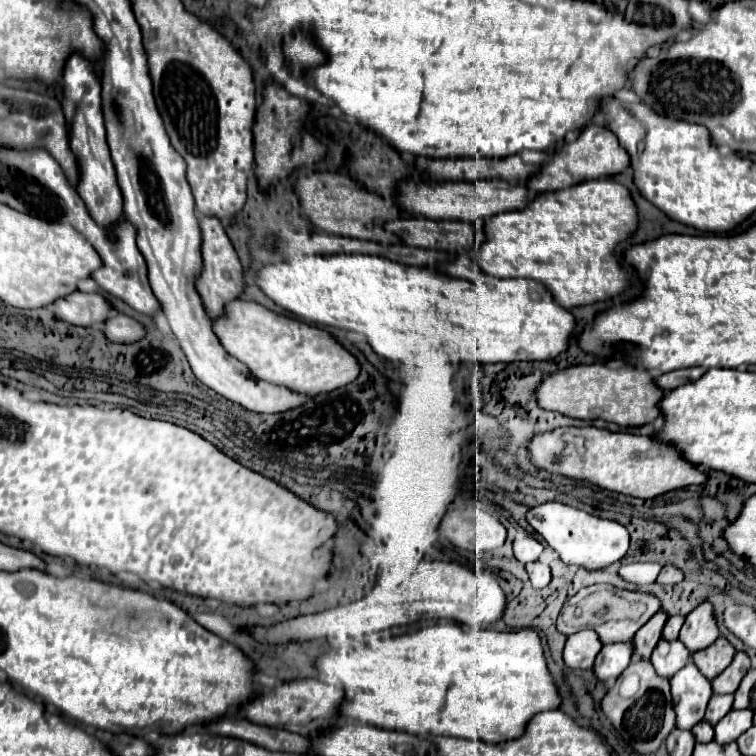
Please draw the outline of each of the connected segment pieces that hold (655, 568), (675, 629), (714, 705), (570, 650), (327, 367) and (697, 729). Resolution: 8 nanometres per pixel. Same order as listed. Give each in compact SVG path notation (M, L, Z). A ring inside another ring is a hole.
M628 564L618 568L618 576L626 582L632 582L634 586L648 586L656 580L660 570L662 568L658 564Z
M672 616L672 618L668 618L668 622L666 622L664 630L662 630L662 638L666 638L666 640L678 638L678 632L680 632L682 624L684 624L684 618L682 618L682 616Z
M714 694L706 708L704 720L710 720L710 724L716 726L732 710L732 700L734 700L732 694Z
M580 630L568 636L564 646L564 664L572 670L586 670L592 668L596 654L600 652L602 644L594 630Z
M240 298L230 300L224 306L222 316L210 320L212 332L224 344L224 350L246 364L256 380L286 386L302 396L316 396L322 392L332 392L334 388L342 388L350 384L360 372L356 358L328 332L294 318L274 314L256 302Z
M698 722L694 728L692 728L692 732L694 732L694 738L696 738L696 742L700 742L700 744L706 744L706 742L712 742L714 740L714 728L708 724L708 722Z

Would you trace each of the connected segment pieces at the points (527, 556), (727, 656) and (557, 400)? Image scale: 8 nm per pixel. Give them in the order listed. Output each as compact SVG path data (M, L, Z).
M532 536L516 538L516 540L514 540L514 556L516 556L522 564L538 562L542 550L544 550L542 544L540 544L536 538L532 538Z
M720 636L712 646L694 654L694 664L708 680L712 680L730 666L734 654L736 650L732 648L732 644Z
M600 364L592 366L570 366L564 370L558 370L554 374L548 374L542 378L542 382L536 386L536 402L544 410L560 412L570 418L580 418L580 420L596 420L602 418L606 422L614 422L620 426L642 426L646 422L652 422L658 418L658 400L662 398L662 390L654 386L652 374L644 372L642 368L606 368Z

